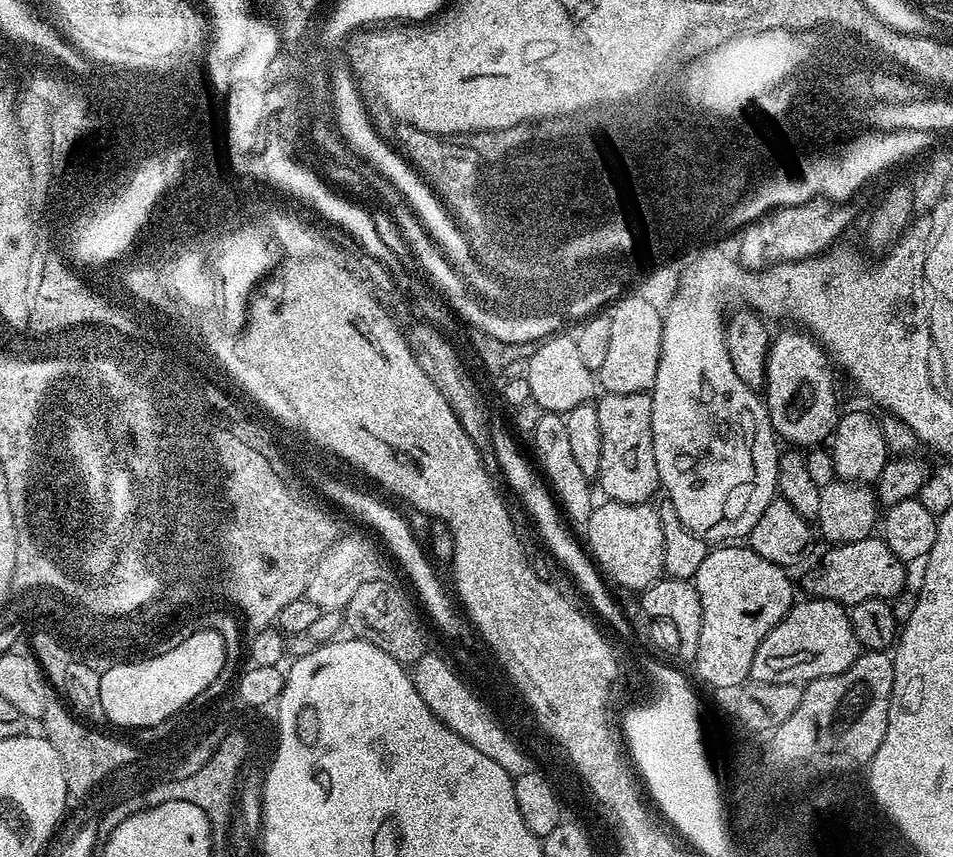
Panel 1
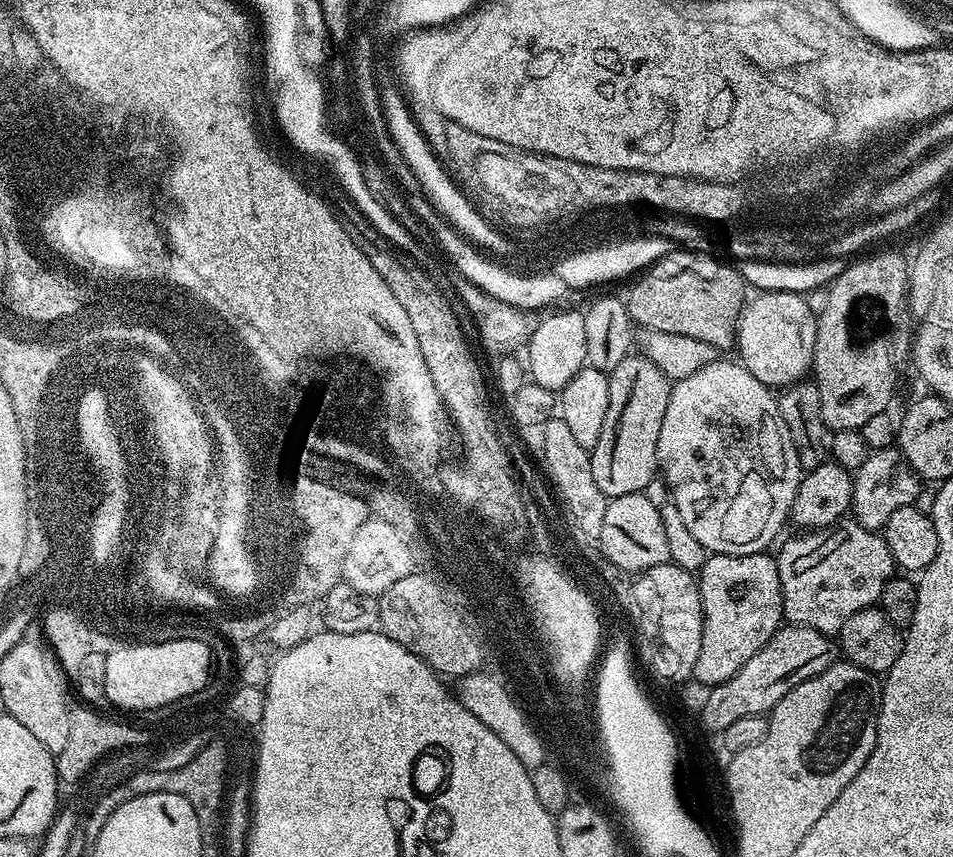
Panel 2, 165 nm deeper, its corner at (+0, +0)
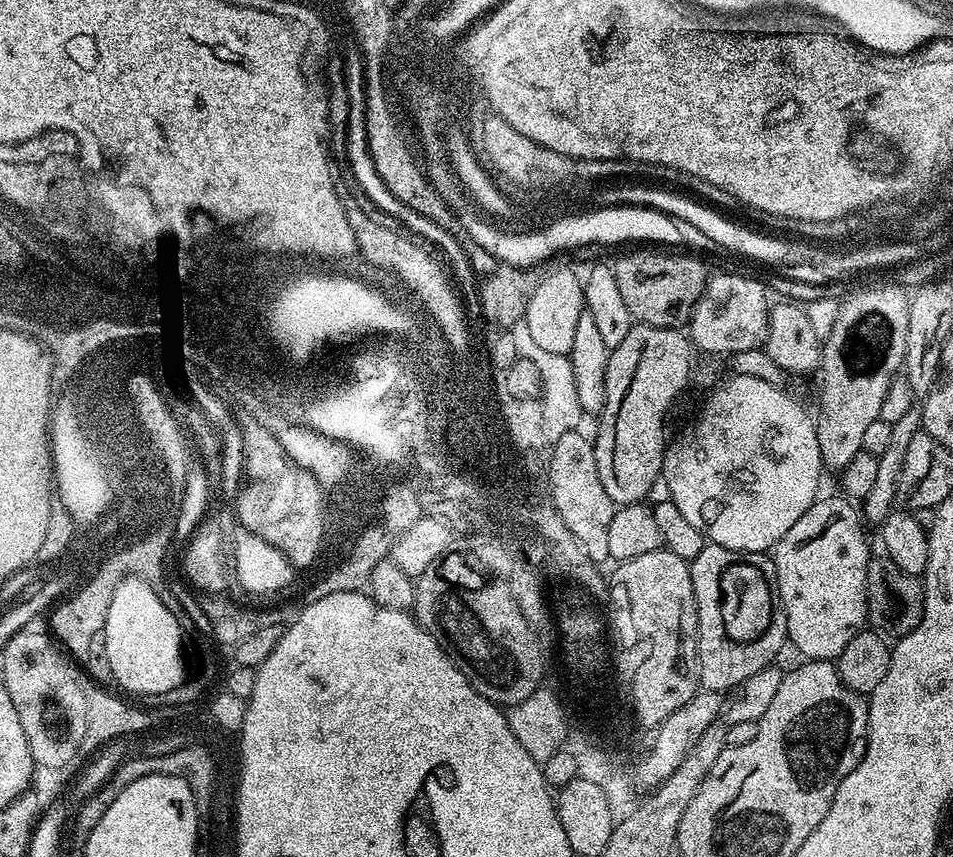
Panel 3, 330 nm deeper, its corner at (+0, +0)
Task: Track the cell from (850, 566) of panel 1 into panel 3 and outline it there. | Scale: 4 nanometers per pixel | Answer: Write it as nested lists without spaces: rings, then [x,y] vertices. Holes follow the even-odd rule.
[[[821,495],[817,498],[810,510],[806,510],[806,514],[802,514],[802,518],[798,518],[798,522],[794,522],[794,526],[790,526],[786,534],[782,534],[772,556],[780,591],[780,604],[786,614],[788,644],[796,647],[808,660],[835,662],[842,650],[850,646],[850,638],[854,638],[857,631],[865,627],[868,618],[866,570],[870,551],[868,552],[868,536],[864,533],[866,524],[857,505],[855,508],[851,499],[840,496]]]

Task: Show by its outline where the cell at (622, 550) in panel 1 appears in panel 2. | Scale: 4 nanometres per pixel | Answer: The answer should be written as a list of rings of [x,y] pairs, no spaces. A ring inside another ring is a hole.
[[[644,492],[622,494],[609,499],[598,541],[603,559],[614,562],[633,574],[645,572],[670,561],[670,549],[662,527],[662,514],[657,501],[652,501]]]

